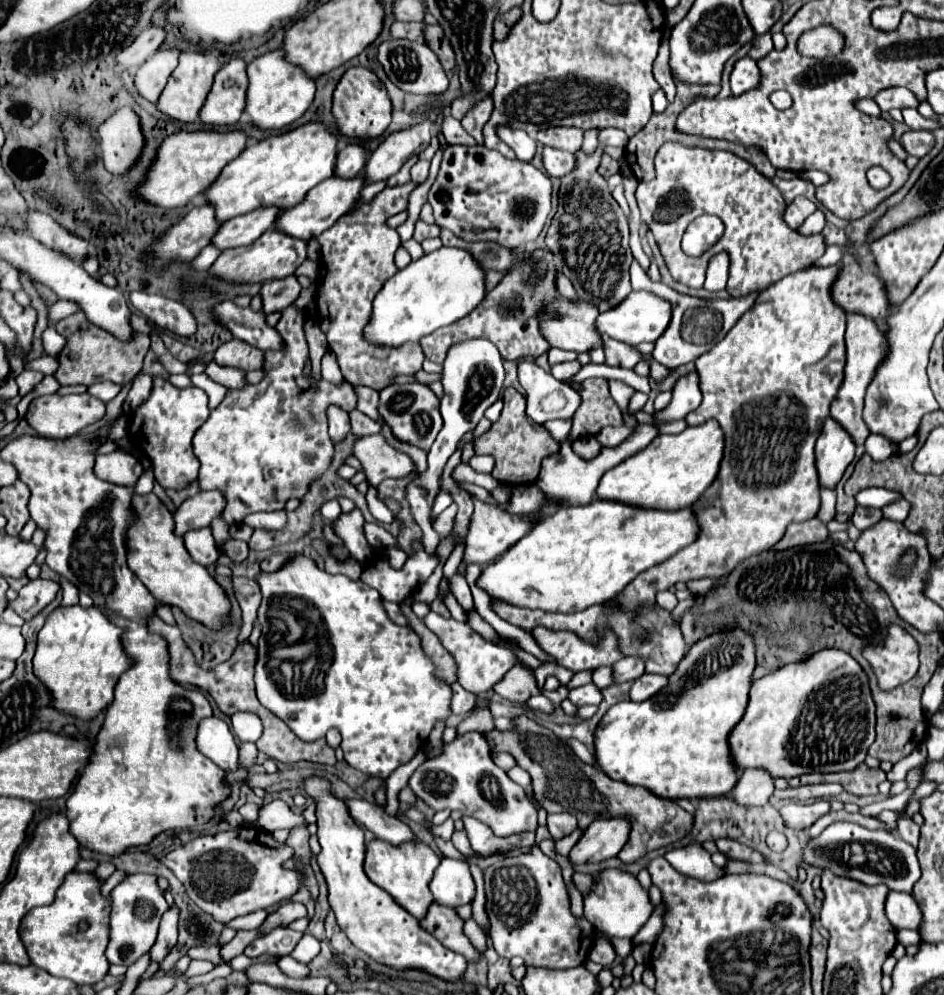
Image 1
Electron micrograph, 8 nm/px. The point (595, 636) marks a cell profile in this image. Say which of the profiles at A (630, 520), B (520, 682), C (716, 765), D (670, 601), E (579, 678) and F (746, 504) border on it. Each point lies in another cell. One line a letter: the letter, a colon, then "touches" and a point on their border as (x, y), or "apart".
A: touches (550, 611)
B: apart
C: touches (678, 663)
D: touches (662, 607)
E: apart
F: touches (632, 609)

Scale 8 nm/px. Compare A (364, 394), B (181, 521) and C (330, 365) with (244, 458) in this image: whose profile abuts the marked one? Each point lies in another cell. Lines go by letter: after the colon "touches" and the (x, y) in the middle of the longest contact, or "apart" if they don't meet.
A: touches (357, 397)
B: touches (222, 492)
C: touches (332, 381)

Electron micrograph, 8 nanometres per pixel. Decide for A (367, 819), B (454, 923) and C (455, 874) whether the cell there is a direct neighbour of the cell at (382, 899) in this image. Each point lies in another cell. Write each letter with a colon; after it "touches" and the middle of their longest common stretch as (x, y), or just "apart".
A: touches (350, 815)
B: touches (441, 943)
C: apart

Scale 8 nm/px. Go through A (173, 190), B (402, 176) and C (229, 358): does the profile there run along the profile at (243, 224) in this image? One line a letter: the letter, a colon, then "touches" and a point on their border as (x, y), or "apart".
A: apart
B: apart
C: apart

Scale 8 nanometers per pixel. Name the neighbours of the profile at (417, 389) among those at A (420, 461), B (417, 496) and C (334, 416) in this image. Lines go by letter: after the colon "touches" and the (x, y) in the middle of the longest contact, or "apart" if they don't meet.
A: touches (402, 441)
B: touches (441, 426)
C: apart

